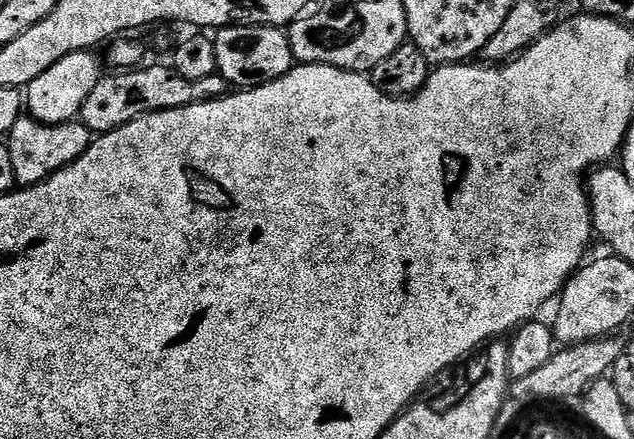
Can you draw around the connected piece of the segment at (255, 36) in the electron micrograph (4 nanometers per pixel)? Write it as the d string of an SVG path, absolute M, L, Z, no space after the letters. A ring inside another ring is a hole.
M232 24L230 27L219 29L215 33L212 45L214 46L218 75L226 78L229 86L236 90L257 88L263 84L274 82L285 76L294 66L292 51L290 50L290 38L284 28L271 28L265 24Z

